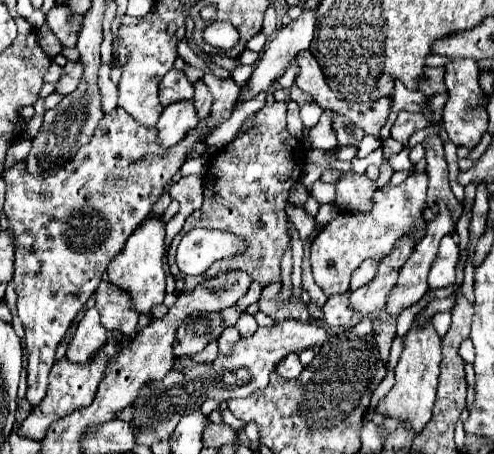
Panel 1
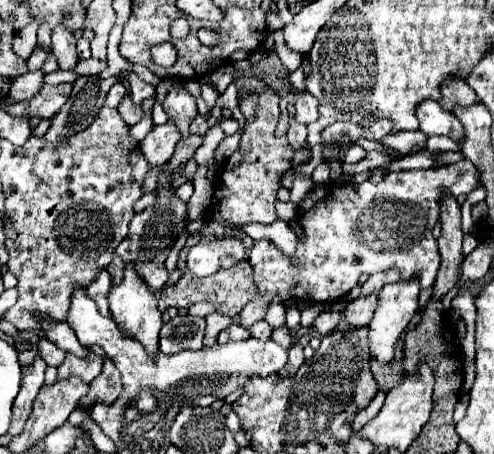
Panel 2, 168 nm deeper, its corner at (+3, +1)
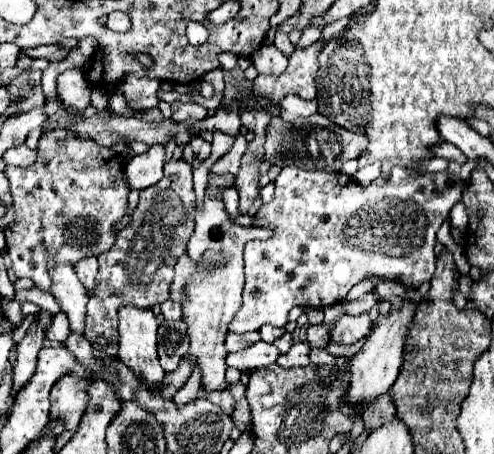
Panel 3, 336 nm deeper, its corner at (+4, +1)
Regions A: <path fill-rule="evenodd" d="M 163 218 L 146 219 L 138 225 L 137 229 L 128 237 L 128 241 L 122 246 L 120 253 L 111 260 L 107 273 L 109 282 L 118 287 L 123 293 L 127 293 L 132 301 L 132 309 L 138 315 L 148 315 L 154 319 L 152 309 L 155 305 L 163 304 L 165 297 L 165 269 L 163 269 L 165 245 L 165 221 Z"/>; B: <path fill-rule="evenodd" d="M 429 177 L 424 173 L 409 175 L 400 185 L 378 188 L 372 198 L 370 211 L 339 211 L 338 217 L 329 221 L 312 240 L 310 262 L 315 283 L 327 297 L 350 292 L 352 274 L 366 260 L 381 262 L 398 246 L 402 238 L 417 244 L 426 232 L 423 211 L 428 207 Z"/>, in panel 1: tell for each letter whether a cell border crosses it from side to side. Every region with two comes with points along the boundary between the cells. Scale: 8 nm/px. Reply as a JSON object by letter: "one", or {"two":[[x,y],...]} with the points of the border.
{"A":"one","B":"one"}

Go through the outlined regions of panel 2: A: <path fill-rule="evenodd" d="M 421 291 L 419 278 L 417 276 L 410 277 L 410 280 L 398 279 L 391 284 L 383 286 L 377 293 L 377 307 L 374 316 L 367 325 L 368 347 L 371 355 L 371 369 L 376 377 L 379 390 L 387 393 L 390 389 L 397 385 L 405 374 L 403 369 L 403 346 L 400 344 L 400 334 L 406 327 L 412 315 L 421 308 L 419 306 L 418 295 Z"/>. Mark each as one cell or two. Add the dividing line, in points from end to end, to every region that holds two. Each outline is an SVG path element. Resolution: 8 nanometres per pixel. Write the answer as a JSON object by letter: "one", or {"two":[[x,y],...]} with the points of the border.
{"A":{"two":[[399,345],[393,350],[393,357],[385,363],[374,356],[371,357]]}}

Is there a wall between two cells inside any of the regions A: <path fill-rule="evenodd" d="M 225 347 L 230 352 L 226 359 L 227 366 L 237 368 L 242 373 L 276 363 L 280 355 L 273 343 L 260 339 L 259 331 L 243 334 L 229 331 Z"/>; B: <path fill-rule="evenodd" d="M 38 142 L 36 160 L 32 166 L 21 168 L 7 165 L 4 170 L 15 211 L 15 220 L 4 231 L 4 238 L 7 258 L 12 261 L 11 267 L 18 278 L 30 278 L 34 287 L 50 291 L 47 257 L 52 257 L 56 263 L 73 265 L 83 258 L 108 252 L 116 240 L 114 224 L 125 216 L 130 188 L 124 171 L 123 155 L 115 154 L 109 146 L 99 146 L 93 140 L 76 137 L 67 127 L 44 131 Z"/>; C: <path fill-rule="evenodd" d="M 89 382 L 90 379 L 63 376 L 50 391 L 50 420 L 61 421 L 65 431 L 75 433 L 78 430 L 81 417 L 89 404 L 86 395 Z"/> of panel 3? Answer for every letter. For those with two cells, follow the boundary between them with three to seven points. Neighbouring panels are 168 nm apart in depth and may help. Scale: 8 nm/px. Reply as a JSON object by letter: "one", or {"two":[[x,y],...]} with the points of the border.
{"A":{"two":[[260,339],[243,349],[230,353]]},"B":"one","C":"one"}

